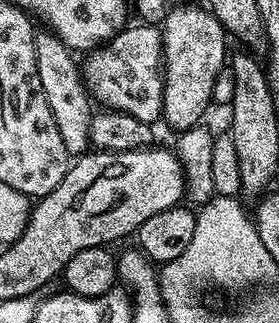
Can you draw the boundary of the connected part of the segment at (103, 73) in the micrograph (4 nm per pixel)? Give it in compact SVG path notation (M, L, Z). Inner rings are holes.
M135 22L122 28L112 40L86 53L81 73L88 93L104 109L127 112L154 125L163 113L163 34L154 23Z

